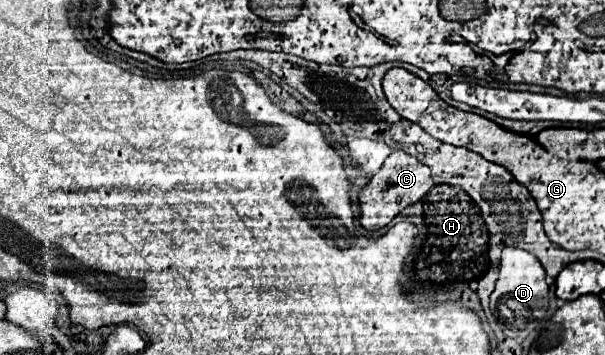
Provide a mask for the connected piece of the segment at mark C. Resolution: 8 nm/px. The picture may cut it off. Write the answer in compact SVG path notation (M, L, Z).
M394 150L386 158L384 166L370 178L370 182L360 192L360 208L362 208L360 224L366 230L384 228L406 206L416 204L418 200L422 200L430 192L432 186L434 186L434 182L432 182L432 176L430 176L428 166L424 166L418 158L414 158L410 154L404 154L404 150L402 152L400 150Z

